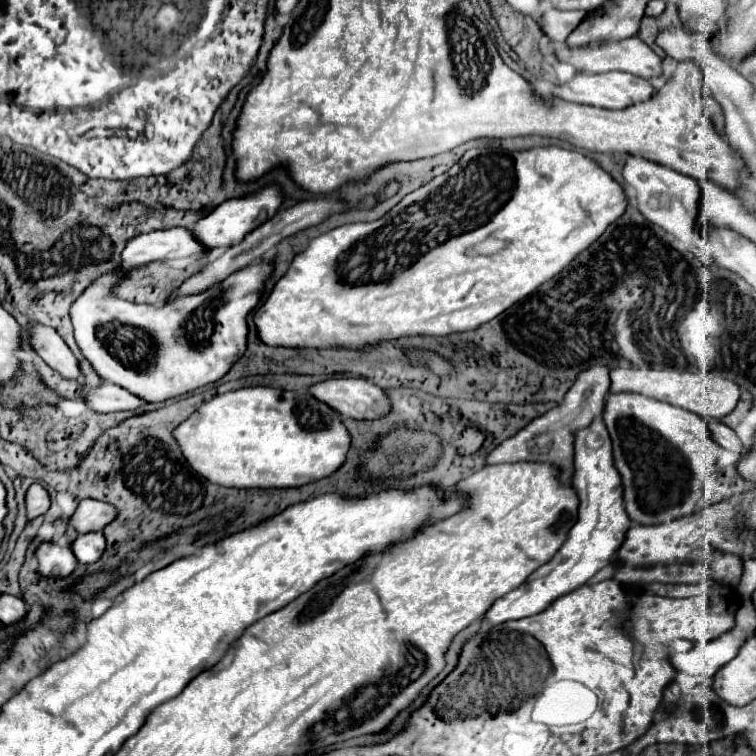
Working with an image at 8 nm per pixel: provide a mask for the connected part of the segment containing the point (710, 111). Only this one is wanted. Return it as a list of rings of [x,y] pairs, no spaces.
[[[704,96],[705,98],[705,108],[703,111],[704,116],[706,116],[706,118],[708,118],[708,120],[710,120],[710,122],[712,122],[712,126],[714,126],[714,130],[716,130],[716,121],[721,121],[723,122],[723,127],[722,129],[724,129],[724,116],[723,116],[723,112],[722,112],[722,108],[720,106],[720,104],[718,102],[716,102],[716,100],[714,99],[714,101],[706,101],[707,100],[707,96]]]

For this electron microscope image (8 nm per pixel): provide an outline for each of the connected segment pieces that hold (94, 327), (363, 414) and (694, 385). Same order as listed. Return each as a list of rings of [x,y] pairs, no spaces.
[[[186,228],[140,234],[122,250],[120,266],[98,276],[74,300],[70,320],[76,344],[104,382],[116,384],[146,402],[164,402],[220,380],[240,358],[240,352],[246,348],[246,316],[258,304],[264,282],[272,274],[270,258],[262,258],[250,264],[250,268],[230,274],[208,292],[168,302],[166,314],[154,314],[152,306],[136,306],[114,296],[116,274],[120,270],[134,270],[138,262],[198,256],[204,252],[204,246]]]
[[[330,378],[308,386],[306,392],[328,404],[342,418],[372,420],[390,410],[384,390],[364,378]]]
[[[616,368],[610,372],[610,394],[634,392],[642,396],[650,396],[654,400],[668,402],[672,406],[690,410],[702,418],[720,420],[730,414],[740,398],[740,388],[732,380],[722,378],[720,374],[708,372],[678,372],[678,370],[652,370],[652,368]]]

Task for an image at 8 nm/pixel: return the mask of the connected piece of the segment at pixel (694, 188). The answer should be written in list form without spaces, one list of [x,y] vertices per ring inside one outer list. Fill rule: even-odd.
[[[628,156],[626,166],[624,166],[624,182],[628,192],[632,194],[638,210],[652,222],[670,232],[672,236],[678,238],[678,230],[686,236],[686,224],[696,222],[696,206],[700,200],[700,188],[694,178],[680,174],[672,168],[666,168],[662,164],[656,164],[652,160],[644,160],[640,156]]]

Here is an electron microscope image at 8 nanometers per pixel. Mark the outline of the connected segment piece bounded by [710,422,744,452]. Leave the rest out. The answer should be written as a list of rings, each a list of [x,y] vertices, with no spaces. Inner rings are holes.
[[[710,422],[710,430],[712,430],[712,434],[716,436],[718,434],[718,440],[720,440],[720,444],[726,448],[726,450],[732,450],[732,452],[744,452],[744,444],[740,442],[740,438],[736,436],[736,432],[734,430],[730,430],[728,426],[724,426],[724,424],[714,424],[714,422]]]

